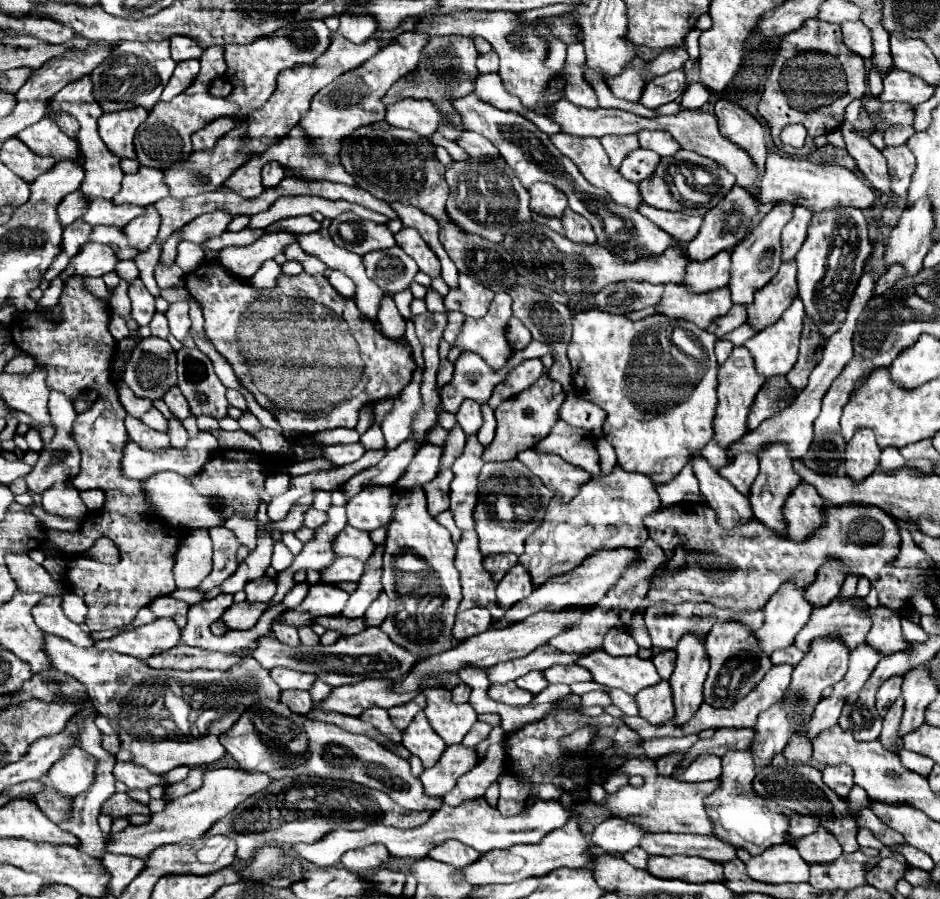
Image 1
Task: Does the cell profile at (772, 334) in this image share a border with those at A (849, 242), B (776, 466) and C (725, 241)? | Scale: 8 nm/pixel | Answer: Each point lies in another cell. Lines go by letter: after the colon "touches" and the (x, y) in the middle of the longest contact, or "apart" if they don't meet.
A: touches (803, 304)
B: apart
C: apart

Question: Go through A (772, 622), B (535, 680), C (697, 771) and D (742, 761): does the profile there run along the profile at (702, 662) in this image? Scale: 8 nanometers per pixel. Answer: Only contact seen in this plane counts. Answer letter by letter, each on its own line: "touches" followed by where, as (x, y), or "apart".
A: apart
B: apart
C: apart
D: apart

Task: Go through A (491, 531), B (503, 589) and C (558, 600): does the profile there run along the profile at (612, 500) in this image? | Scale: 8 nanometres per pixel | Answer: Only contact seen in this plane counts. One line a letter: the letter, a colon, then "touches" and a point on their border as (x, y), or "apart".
A: touches (523, 545)
B: touches (528, 573)
C: touches (584, 560)

